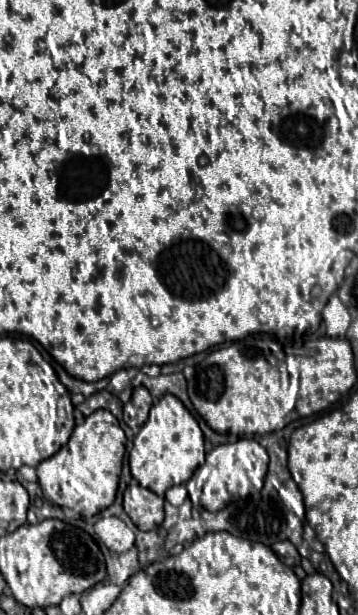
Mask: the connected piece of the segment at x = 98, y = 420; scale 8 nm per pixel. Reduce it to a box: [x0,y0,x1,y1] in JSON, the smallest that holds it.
[36,409,126,517]

